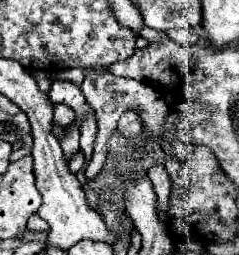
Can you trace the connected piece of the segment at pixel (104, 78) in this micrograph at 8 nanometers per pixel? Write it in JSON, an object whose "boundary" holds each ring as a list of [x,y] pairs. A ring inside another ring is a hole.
{"boundary":[[[90,70],[90,72],[86,72],[86,76],[84,76],[82,84],[80,84],[80,90],[82,90],[86,102],[94,108],[96,118],[98,118],[98,138],[96,138],[92,160],[90,160],[88,168],[84,170],[86,178],[94,178],[102,170],[104,160],[106,160],[106,142],[108,142],[112,130],[116,128],[116,124],[118,124],[118,120],[120,120],[120,116],[122,116],[124,110],[128,110],[128,108],[142,110],[142,122],[148,128],[148,134],[156,142],[162,140],[162,132],[164,132],[162,130],[162,120],[164,120],[164,114],[166,114],[168,106],[166,106],[162,94],[158,94],[158,90],[154,90],[152,86],[148,86],[144,82],[138,82],[138,80],[126,80],[126,78],[114,76],[110,72]]]}

